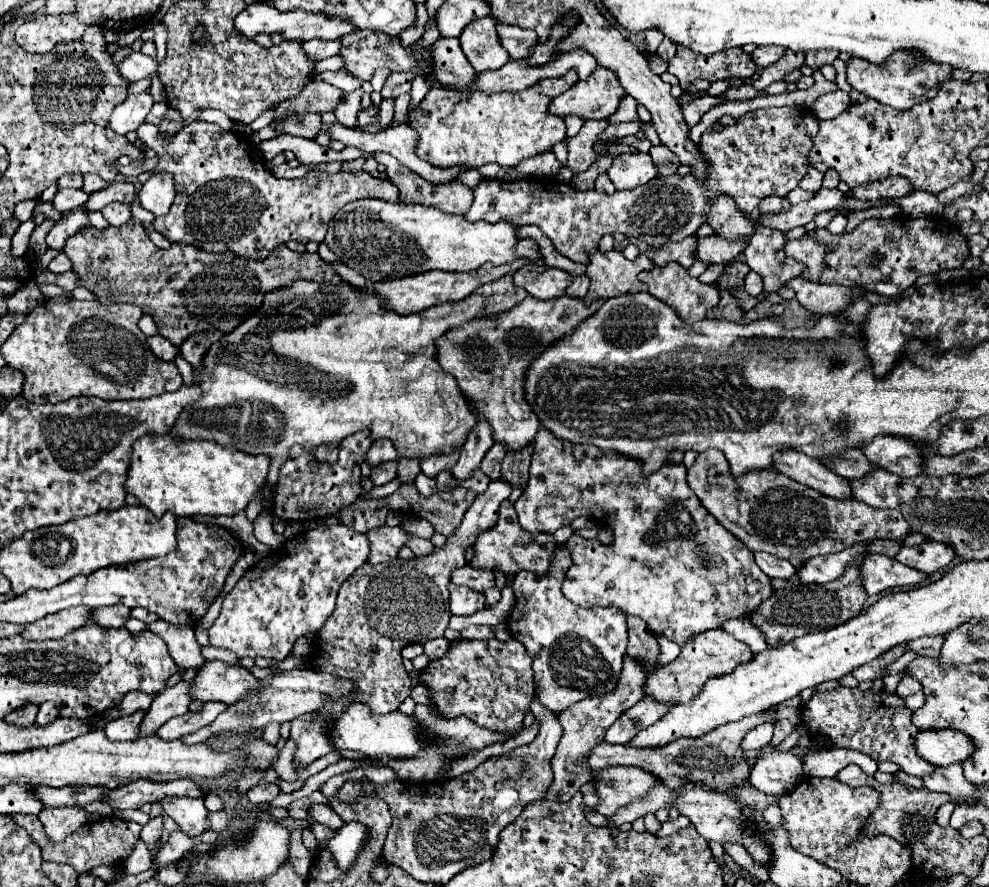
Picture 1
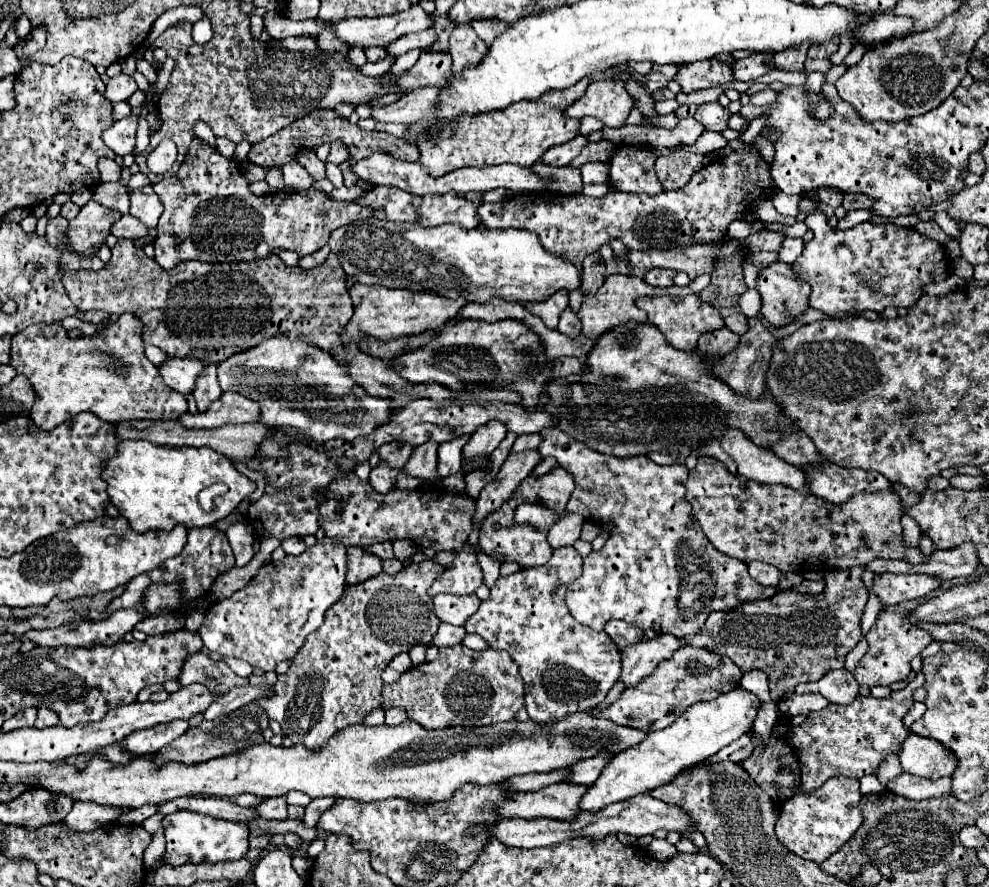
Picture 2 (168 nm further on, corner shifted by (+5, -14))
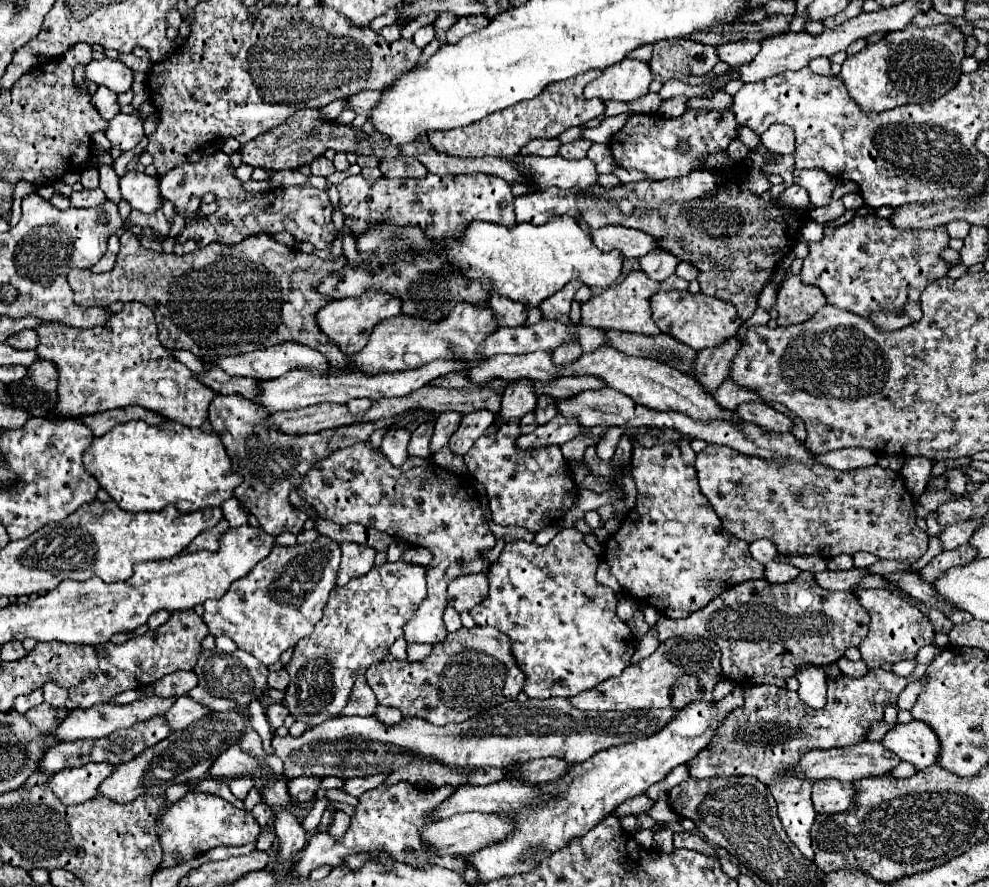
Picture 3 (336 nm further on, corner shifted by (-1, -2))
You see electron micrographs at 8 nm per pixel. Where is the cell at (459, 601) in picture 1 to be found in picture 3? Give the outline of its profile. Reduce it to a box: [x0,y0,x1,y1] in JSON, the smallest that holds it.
[448,574,488,612]

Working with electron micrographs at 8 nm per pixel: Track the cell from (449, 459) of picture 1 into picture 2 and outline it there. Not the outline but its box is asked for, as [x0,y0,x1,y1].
[438,434,470,478]

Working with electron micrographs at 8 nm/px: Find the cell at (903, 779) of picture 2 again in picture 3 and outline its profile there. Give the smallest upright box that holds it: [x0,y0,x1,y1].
[796,742,900,780]

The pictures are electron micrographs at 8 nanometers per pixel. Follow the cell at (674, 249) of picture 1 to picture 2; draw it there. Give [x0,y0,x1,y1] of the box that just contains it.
[644,268,674,288]

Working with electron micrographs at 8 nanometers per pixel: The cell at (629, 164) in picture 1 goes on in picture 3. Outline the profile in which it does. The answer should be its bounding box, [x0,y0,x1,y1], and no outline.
[610,110,738,180]

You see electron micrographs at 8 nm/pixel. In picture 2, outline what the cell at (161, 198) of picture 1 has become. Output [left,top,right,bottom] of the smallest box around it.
[130,186,162,228]

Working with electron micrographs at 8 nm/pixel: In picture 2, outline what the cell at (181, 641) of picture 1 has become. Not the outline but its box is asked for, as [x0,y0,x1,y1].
[180,652,248,696]

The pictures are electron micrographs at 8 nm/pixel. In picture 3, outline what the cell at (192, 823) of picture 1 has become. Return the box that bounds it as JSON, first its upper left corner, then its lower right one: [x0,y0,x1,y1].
[156,792,262,868]

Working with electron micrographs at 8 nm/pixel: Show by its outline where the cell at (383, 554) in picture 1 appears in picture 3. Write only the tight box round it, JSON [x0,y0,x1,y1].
[338,544,376,586]

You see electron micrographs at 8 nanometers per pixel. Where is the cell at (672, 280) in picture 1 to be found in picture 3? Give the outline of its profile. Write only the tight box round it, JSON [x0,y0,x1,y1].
[650,290,742,352]

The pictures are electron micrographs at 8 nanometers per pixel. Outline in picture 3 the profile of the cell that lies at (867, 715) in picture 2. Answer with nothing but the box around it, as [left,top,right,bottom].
[688,646,940,858]

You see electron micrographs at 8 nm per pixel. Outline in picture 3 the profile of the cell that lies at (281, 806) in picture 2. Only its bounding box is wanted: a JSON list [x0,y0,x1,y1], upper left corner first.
[288,778,318,806]

